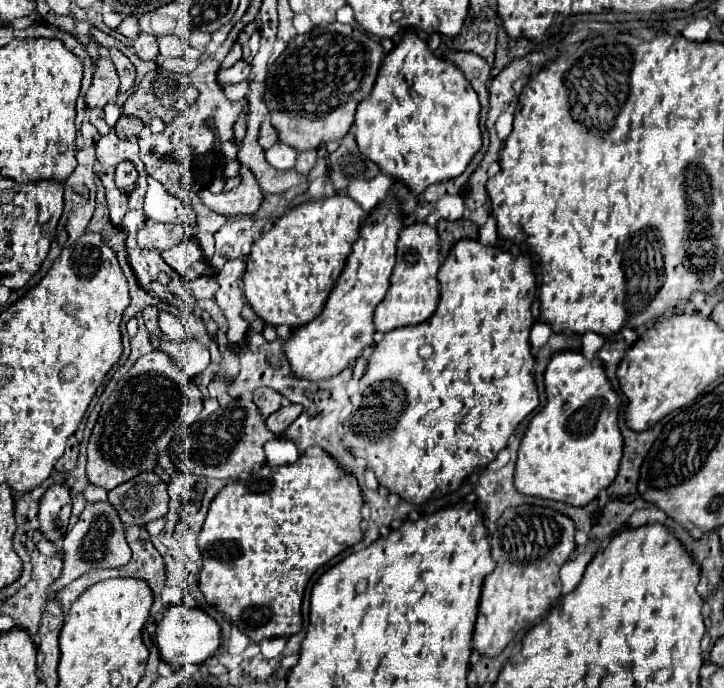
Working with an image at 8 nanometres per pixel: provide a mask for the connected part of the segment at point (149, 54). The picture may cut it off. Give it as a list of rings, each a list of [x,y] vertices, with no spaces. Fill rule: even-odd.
[[[139,34],[137,40],[133,42],[133,48],[135,48],[135,54],[141,60],[155,60],[157,54],[159,54],[157,38],[155,36],[149,36],[149,34]]]

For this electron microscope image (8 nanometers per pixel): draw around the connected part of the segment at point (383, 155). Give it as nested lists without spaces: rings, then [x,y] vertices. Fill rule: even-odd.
[[[407,30],[397,46],[385,56],[375,88],[359,104],[353,122],[357,148],[367,160],[375,162],[383,174],[403,182],[413,194],[419,194],[431,184],[457,178],[477,154],[481,148],[479,110],[479,98],[463,72],[455,64],[437,58],[415,30]]]

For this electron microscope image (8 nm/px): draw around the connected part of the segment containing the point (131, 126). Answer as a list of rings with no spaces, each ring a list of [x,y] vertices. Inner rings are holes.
[[[121,116],[115,124],[115,132],[119,138],[137,138],[139,132],[143,130],[143,122],[139,122],[139,118],[131,118],[131,116]]]

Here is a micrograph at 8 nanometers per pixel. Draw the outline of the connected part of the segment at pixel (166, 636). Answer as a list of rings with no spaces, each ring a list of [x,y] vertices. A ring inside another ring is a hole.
[[[189,602],[167,606],[163,618],[157,622],[155,630],[155,646],[161,658],[179,668],[183,664],[203,664],[209,656],[213,656],[221,646],[221,628],[219,624],[201,608],[191,606]]]

